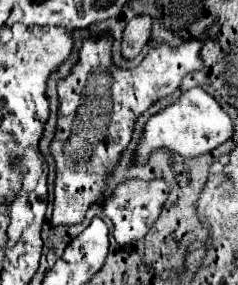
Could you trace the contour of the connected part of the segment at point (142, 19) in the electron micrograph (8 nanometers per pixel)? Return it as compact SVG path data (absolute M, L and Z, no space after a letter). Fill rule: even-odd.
M138 16L134 20L128 22L126 30L124 30L124 42L122 42L122 54L126 58L134 58L142 46L146 44L148 40L148 34L150 34L150 18L148 16Z

